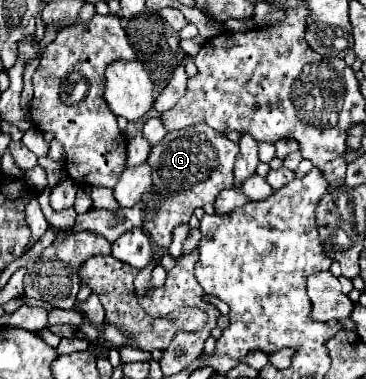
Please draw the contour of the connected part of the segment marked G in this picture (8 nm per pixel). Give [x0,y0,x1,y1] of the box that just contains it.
[78,124,238,248]

